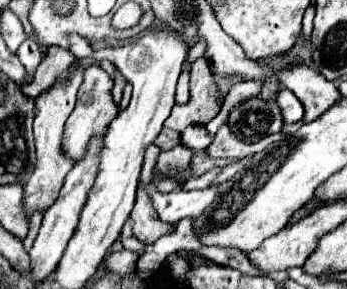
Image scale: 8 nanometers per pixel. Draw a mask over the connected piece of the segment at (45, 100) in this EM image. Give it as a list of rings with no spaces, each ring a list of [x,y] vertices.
[[[72,65],[70,67],[72,77],[66,79],[60,85],[54,85],[50,91],[44,91],[38,99],[36,99],[36,117],[34,117],[34,137],[36,137],[36,169],[32,171],[32,177],[26,181],[24,185],[24,213],[30,219],[32,213],[40,211],[44,213],[60,195],[64,177],[68,175],[68,171],[72,169],[72,161],[68,157],[64,157],[62,153],[62,135],[64,135],[64,123],[68,119],[68,115],[74,109],[76,103],[76,93],[78,87],[82,83],[82,69]]]

